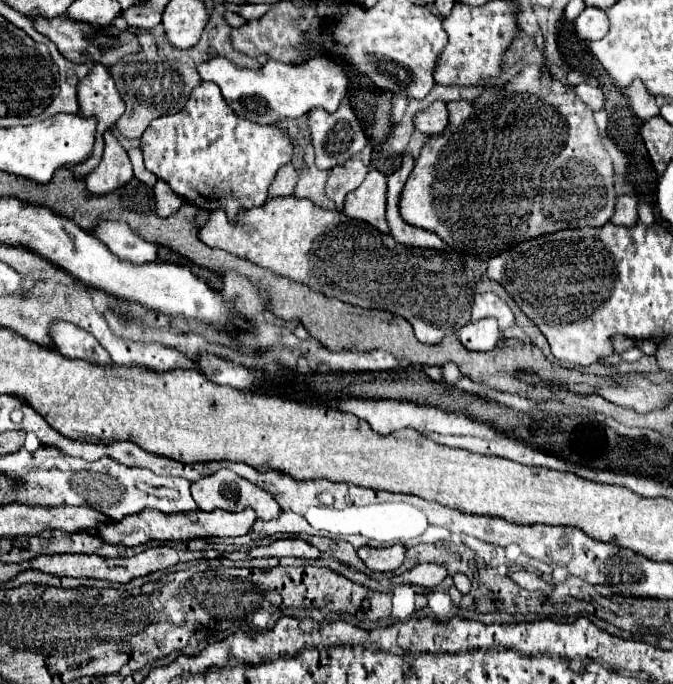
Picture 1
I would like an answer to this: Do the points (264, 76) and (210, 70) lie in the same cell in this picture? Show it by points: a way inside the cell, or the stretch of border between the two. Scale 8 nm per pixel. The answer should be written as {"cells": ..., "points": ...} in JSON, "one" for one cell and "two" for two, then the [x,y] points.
{"cells":"one","points":[[238,78]]}

